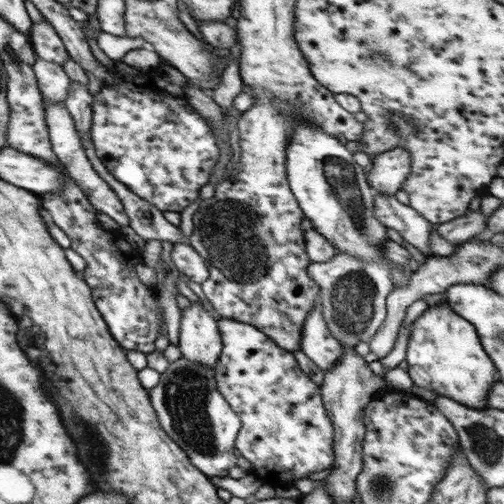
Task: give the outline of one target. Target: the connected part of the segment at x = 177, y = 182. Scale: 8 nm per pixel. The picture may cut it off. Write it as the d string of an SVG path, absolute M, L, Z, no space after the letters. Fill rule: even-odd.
M159 66L131 77L111 70L115 84L104 85L92 101L91 141L97 157L118 182L134 194L147 200L162 212L181 213L186 206L196 203L199 190L209 182L220 150L206 119L188 103L184 87L168 81Z

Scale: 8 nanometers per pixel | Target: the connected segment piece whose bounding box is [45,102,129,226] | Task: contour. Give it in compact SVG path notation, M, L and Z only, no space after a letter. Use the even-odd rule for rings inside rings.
M45 102L45 119L52 144L52 152L56 155L69 175L75 180L75 183L84 191L91 205L98 212L108 214L119 225L126 226L129 224L129 218L124 210L122 201L118 195L109 187L109 184L94 170L90 159L82 148L81 138L75 129L74 119L66 110L61 102Z

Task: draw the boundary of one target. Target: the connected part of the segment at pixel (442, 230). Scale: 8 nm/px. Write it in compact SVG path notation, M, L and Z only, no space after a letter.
M474 206L457 219L436 226L438 234L455 247L468 242L474 235L486 228L486 215L482 215L478 206Z

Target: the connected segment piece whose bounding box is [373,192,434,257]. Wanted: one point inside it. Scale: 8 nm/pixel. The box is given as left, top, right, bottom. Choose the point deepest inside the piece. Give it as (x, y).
(415, 229)

